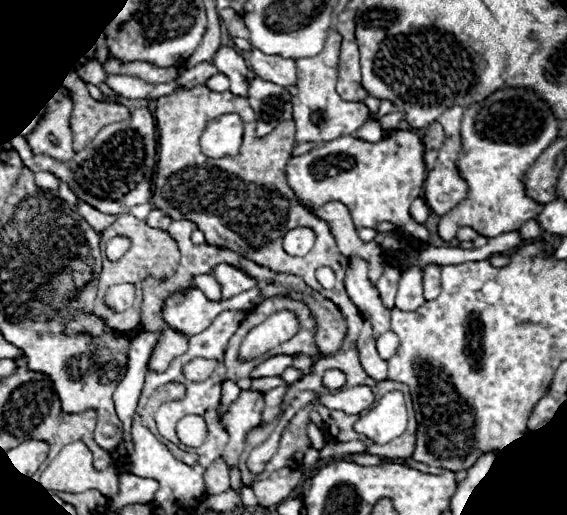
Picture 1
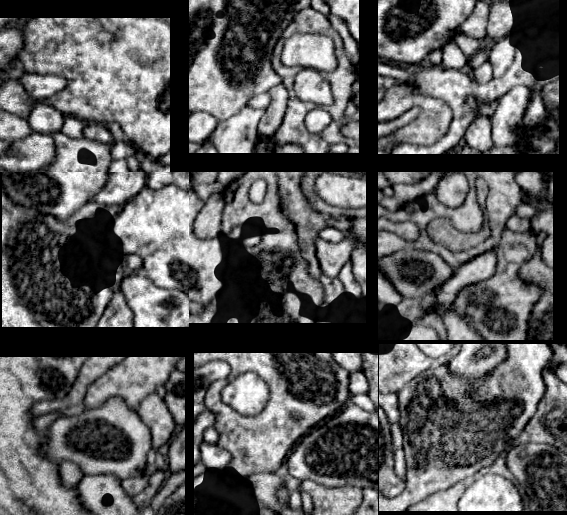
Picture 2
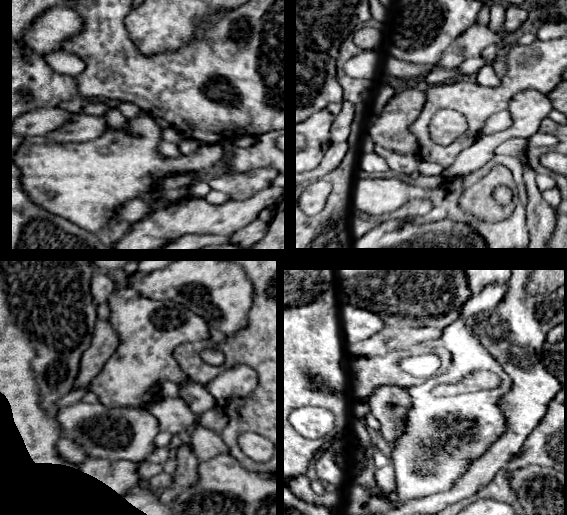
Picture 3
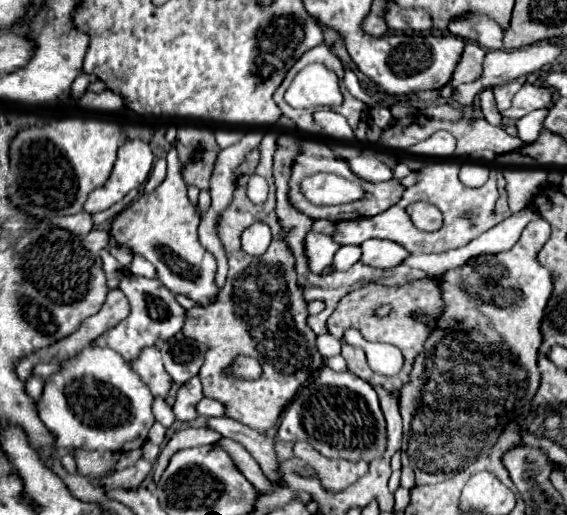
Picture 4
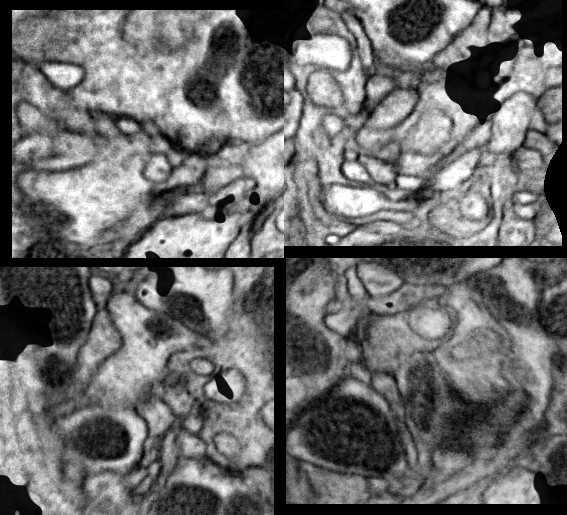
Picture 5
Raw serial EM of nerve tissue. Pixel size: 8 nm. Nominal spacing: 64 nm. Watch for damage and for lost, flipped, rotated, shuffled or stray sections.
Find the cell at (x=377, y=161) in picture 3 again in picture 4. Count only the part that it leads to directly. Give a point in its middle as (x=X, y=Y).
(x=372, y=169)

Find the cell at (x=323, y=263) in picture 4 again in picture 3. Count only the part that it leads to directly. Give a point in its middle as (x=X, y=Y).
(x=417, y=290)

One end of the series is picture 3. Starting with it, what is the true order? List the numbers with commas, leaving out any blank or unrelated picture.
3, 5, 2, 1, 4

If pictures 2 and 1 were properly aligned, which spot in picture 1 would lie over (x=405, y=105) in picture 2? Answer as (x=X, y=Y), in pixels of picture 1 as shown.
(x=285, y=444)

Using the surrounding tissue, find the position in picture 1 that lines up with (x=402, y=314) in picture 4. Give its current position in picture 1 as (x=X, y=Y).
(x=132, y=286)

